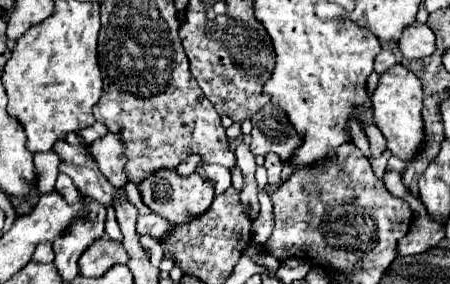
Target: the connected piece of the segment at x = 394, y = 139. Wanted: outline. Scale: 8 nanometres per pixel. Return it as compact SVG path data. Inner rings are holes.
M402 64L392 66L384 74L380 74L380 82L370 96L370 102L372 102L374 124L386 138L388 150L404 162L412 160L412 156L416 154L416 148L420 148L420 142L424 136L424 120L420 120L422 84L420 84L420 80L416 80L416 74L412 74Z

